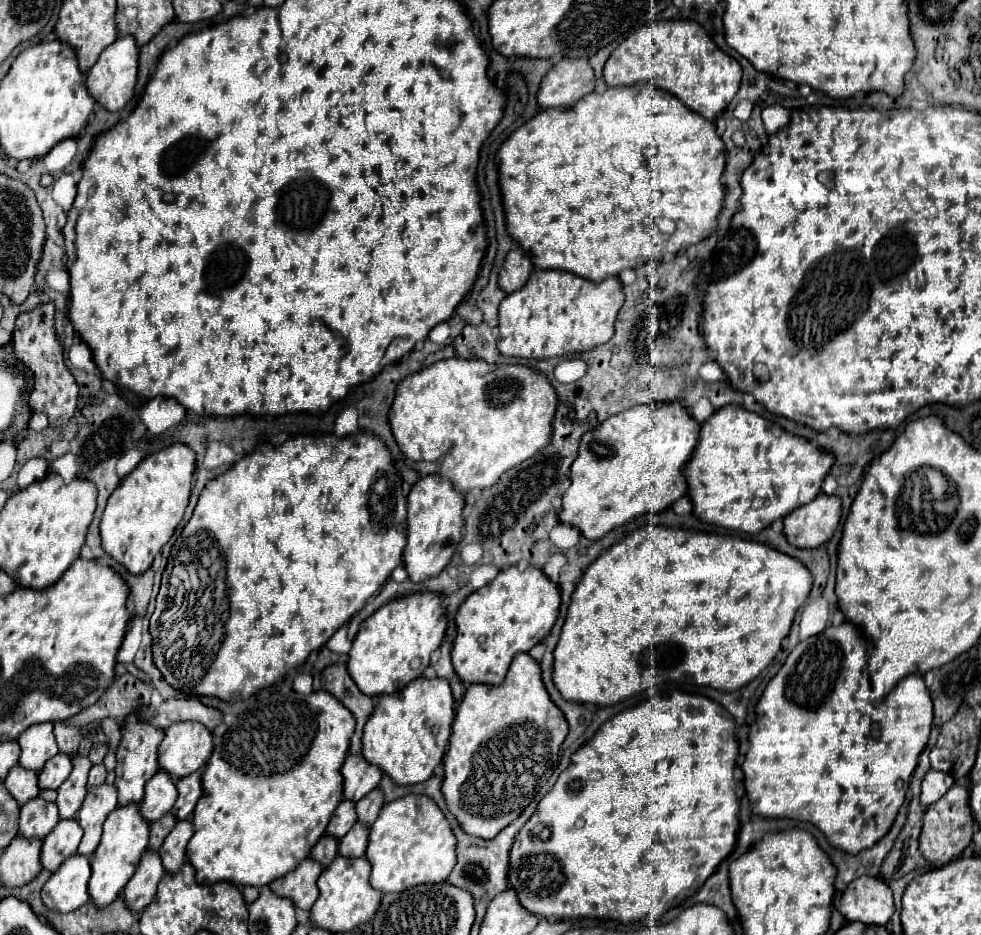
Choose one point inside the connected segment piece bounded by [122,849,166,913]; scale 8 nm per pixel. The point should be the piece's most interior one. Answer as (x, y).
(141, 889)

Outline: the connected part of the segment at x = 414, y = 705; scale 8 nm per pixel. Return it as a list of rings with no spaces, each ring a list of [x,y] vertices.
[[[418,677],[402,691],[382,695],[362,735],[362,755],[388,773],[398,785],[414,785],[430,779],[440,765],[454,721],[454,697],[446,679]]]

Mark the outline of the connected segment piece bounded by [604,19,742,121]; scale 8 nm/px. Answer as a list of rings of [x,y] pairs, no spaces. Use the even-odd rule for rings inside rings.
[[[670,19],[644,25],[624,39],[604,65],[604,81],[610,87],[654,81],[654,85],[664,87],[664,91],[676,95],[686,107],[710,121],[726,111],[738,93],[740,79],[742,67],[738,61],[718,49],[700,23],[688,19]]]

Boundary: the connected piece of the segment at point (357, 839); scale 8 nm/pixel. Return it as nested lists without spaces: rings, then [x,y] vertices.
[[[360,821],[352,825],[352,829],[340,839],[340,855],[344,857],[362,857],[368,845],[368,827]]]

